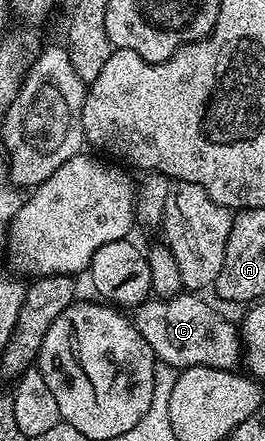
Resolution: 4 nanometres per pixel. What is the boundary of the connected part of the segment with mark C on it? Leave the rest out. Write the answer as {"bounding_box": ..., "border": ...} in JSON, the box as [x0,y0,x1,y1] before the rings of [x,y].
{"bounding_box":[132,291,244,371],"border":[[[178,291],[175,297],[162,297],[159,301],[147,299],[133,310],[132,320],[135,327],[144,335],[148,347],[152,347],[155,358],[163,365],[171,365],[176,371],[190,367],[212,367],[237,370],[244,357],[242,334],[239,326],[226,317],[221,317],[208,302],[205,296],[194,291]]]}

